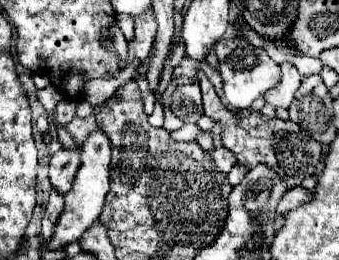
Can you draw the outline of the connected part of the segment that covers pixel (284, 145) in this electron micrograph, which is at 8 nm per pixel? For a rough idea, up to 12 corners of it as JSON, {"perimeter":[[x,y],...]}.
{"perimeter":[[199,80],[203,110],[223,122],[239,164],[271,166],[291,188],[319,168],[323,146],[295,122],[239,118]]}

